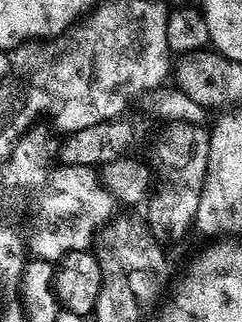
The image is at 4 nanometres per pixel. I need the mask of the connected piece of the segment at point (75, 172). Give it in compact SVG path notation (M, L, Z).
M61 165L57 169L56 183L61 188L70 188L72 193L68 203L58 204L56 210L56 224L52 228L40 228L31 232L30 242L36 250L45 250L42 258L56 264L61 261L62 255L70 254L73 250L88 250L94 239L113 221L112 213L118 209L116 195L113 194L102 181L97 171L91 166Z

